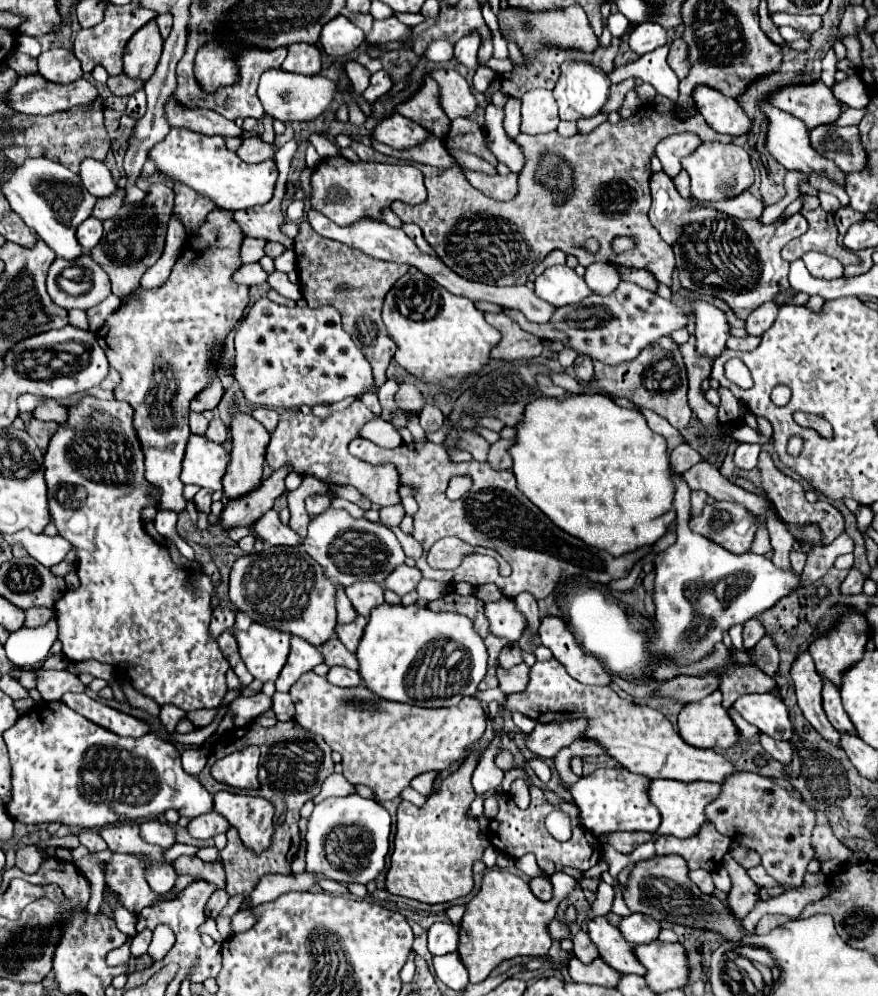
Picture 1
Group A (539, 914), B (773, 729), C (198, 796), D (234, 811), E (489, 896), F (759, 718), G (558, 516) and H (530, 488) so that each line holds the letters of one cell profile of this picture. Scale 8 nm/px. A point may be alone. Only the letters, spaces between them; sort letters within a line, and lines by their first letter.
A E
B F
C
D
G H

